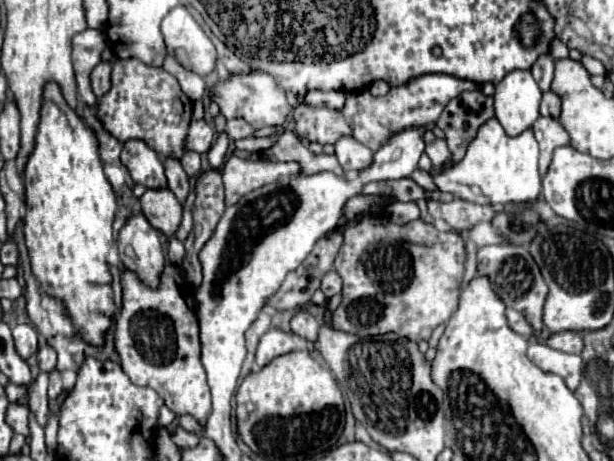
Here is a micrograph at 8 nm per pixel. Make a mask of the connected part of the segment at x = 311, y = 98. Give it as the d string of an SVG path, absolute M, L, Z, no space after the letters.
M309 91L303 99L303 103L313 107L331 107L331 109L343 109L345 95L341 91Z

